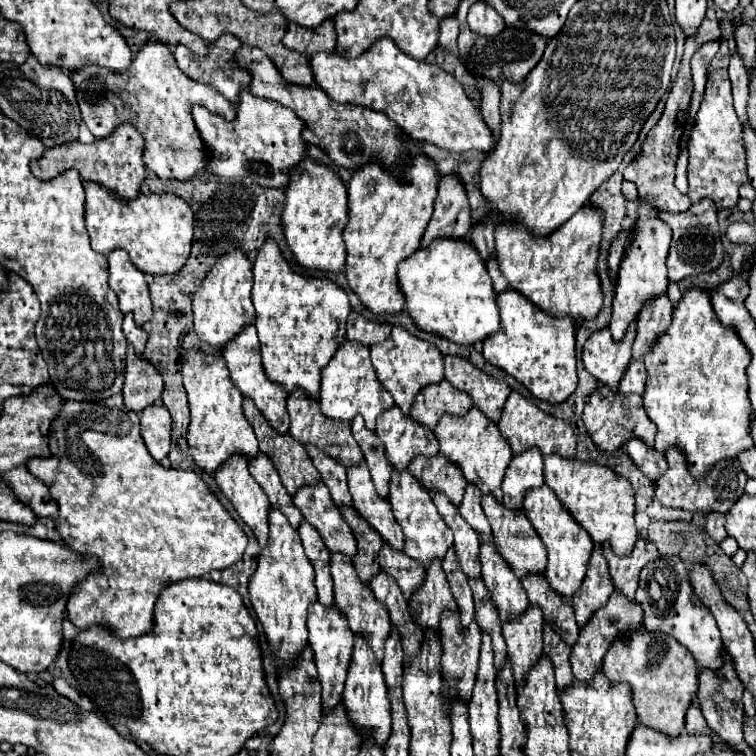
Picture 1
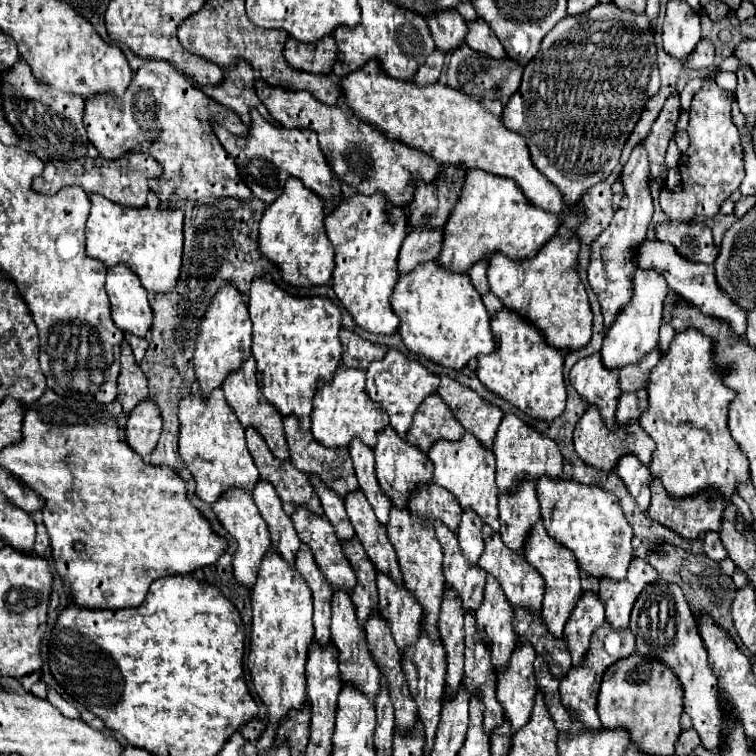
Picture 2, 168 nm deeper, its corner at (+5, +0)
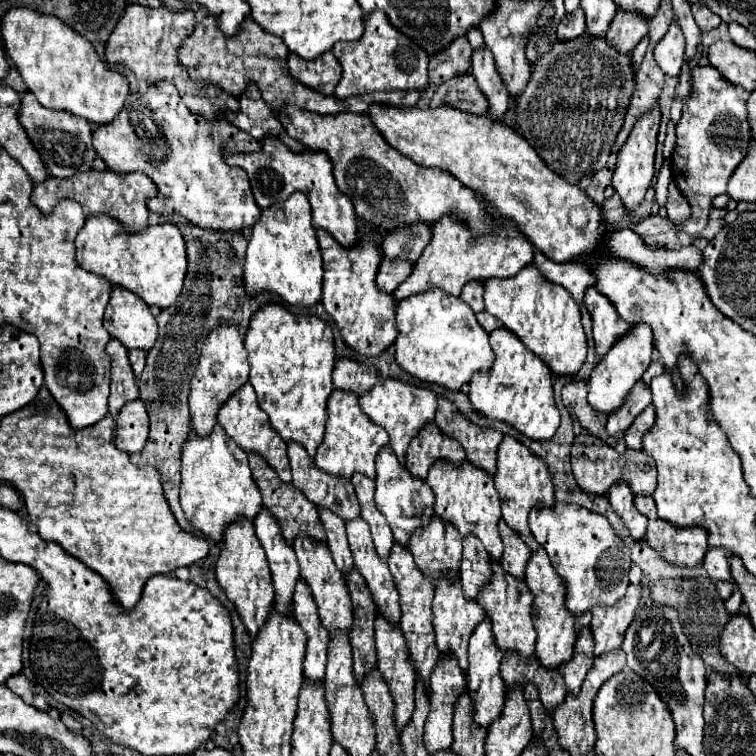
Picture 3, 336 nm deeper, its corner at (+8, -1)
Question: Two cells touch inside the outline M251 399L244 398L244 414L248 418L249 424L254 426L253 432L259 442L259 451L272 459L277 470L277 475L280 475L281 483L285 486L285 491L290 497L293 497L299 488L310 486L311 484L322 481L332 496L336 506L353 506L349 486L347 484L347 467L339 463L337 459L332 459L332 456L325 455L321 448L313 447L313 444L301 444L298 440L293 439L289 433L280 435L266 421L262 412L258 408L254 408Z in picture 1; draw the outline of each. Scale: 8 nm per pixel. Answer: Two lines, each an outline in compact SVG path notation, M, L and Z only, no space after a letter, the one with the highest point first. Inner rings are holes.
M244 398L245 418L248 418L249 424L254 426L253 432L259 442L259 451L264 452L269 459L272 459L277 470L277 475L280 475L281 483L285 486L285 491L288 492L290 497L293 497L296 491L299 491L299 488L319 483L321 476L317 472L317 468L314 467L310 456L306 453L305 444L301 444L298 440L293 439L293 436L289 433L280 435L279 432L270 426L264 416L262 416L262 412L258 408L254 408L252 401L251 399Z
M305 444L305 447L306 453L317 468L322 483L328 487L336 506L353 506L347 484L347 467L339 463L337 459L332 459L332 456L325 455L321 448L313 447L313 444Z

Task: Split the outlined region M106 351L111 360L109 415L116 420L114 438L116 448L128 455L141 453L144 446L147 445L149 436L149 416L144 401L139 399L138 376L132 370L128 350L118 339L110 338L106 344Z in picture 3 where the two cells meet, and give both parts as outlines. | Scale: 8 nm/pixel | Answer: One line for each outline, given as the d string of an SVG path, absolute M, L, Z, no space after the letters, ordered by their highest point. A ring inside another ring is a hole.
M110 338L106 351L111 360L109 415L116 420L124 405L139 398L138 376L132 370L128 350L118 339Z
M139 398L124 405L116 418L114 442L119 451L128 455L141 453L149 436L149 416Z

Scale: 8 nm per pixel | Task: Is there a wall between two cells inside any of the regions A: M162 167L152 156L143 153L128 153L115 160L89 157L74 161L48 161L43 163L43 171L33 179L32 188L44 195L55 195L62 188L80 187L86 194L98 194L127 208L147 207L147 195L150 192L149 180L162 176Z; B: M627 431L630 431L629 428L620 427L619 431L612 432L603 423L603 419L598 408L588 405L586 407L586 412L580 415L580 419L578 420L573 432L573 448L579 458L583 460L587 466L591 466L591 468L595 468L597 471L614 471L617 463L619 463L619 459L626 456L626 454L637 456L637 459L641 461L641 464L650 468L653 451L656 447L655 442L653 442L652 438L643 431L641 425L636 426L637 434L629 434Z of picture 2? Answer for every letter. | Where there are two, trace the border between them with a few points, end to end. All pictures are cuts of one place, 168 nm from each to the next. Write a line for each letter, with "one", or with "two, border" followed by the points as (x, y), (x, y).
A: one
B: one

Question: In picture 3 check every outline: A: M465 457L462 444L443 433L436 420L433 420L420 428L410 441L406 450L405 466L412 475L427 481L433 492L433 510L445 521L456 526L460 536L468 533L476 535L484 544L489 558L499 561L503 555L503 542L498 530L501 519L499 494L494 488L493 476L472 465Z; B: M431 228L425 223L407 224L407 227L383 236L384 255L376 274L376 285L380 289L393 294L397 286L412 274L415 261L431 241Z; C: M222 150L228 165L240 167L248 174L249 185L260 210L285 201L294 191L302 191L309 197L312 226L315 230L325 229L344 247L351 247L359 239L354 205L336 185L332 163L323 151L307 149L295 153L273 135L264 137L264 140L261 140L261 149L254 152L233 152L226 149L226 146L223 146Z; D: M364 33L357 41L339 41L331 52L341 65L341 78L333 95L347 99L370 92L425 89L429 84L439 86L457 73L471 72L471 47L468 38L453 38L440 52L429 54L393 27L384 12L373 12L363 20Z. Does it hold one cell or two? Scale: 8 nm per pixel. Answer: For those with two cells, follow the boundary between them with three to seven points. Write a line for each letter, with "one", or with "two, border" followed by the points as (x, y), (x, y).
A: two, border (465, 459), (457, 464), (451, 460), (437, 459), (428, 468), (425, 476), (426, 479)
B: two, border (383, 257), (407, 259), (414, 262)
C: one
D: two, border (429, 54), (427, 66), (429, 83)

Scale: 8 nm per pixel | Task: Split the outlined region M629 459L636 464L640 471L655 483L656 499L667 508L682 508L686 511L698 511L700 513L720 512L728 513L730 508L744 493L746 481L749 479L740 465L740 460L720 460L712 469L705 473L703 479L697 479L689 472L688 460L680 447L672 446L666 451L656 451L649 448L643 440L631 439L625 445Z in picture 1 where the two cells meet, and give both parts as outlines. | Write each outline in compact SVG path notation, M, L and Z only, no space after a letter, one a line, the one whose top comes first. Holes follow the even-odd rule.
M631 439L625 445L625 451L628 451L629 459L633 461L633 464L636 464L653 483L656 483L660 476L665 474L668 465L665 451L649 448L640 439Z
M672 446L665 451L667 458L667 470L655 483L656 499L667 508L682 508L686 511L698 511L700 513L720 512L728 513L730 508L744 493L746 481L749 479L740 465L740 460L720 460L712 469L705 473L703 479L697 479L689 472L688 460L680 447Z

